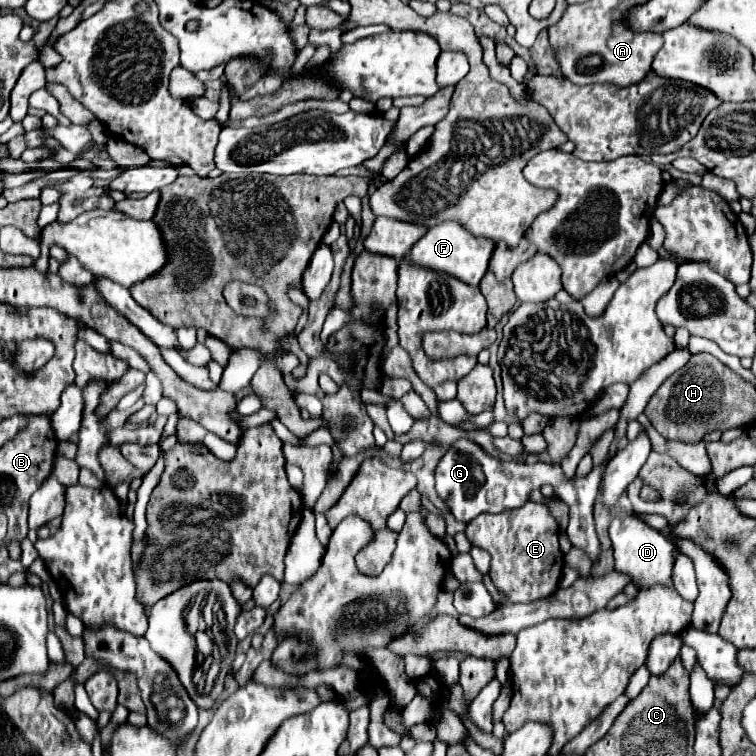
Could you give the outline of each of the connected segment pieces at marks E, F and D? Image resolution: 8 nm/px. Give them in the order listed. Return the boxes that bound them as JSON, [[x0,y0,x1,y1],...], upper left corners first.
[[467,501,563,603],[409,221,495,287],[609,515,675,585]]

